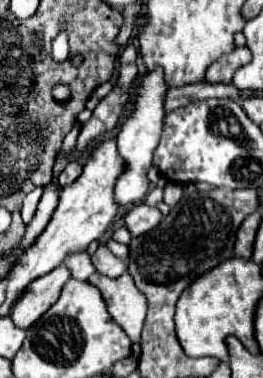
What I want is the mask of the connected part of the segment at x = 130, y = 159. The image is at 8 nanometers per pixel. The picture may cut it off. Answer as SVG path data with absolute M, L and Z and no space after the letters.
M153 69L153 73L147 73L143 83L139 85L137 93L139 93L137 105L117 135L117 149L121 153L121 159L125 161L125 169L121 173L121 179L117 179L117 185L115 185L117 207L131 207L131 205L143 201L147 191L149 191L151 183L147 179L147 171L151 167L153 151L155 151L159 137L161 137L161 127L163 127L163 117L165 117L163 99L167 93L167 85L163 81L163 71Z

